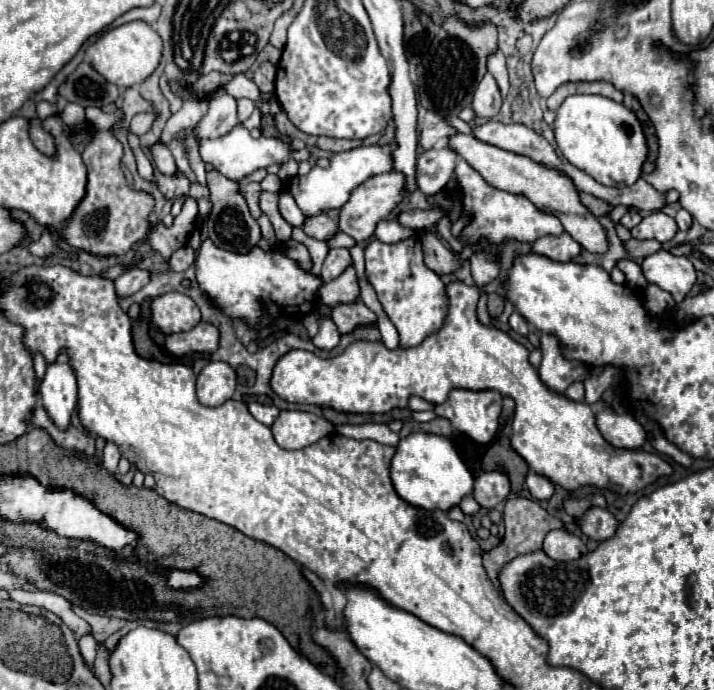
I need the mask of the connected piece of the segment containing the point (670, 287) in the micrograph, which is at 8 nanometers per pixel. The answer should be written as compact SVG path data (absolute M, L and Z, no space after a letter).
M659 250L641 262L641 270L649 284L667 290L675 302L683 302L693 284L697 282L695 268L687 256L675 256L667 250Z

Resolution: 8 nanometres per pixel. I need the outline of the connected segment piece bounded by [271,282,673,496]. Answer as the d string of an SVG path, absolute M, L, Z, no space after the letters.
M453 282L447 286L449 296L449 314L443 328L437 334L431 334L415 348L395 348L387 350L381 342L357 342L351 344L341 356L323 360L305 350L291 350L287 352L273 370L271 388L275 394L293 404L315 404L321 408L333 408L337 412L349 414L385 414L393 408L407 408L407 400L411 396L419 396L431 404L443 404L453 388L467 388L467 390L497 390L503 396L515 398L515 416L513 416L513 436L511 446L515 452L529 464L533 472L545 476L555 486L573 492L581 486L597 486L607 488L615 494L631 494L643 490L657 482L659 478L671 476L673 468L667 460L659 454L649 454L645 450L621 450L613 448L599 432L595 414L591 406L585 402L567 400L563 394L555 394L547 390L547 386L539 380L537 370L529 364L529 352L525 346L509 338L505 332L497 330L495 326L483 326L477 320L475 308L479 300L477 286L465 286L463 282Z

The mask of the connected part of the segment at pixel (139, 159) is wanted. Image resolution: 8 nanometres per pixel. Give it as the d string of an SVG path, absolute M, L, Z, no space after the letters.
M129 132L129 146L131 146L131 150L133 150L139 176L141 176L143 180L147 180L147 182L149 182L149 180L153 182L153 178L155 178L155 176L153 176L153 166L151 166L149 158L143 156L143 150L141 150L141 146L139 146L139 138L137 138L135 134L131 134L131 132Z

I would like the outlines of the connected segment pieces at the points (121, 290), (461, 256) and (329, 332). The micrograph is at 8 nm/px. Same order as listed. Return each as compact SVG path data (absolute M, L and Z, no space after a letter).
M127 270L115 280L117 298L125 298L139 292L147 284L147 280L149 280L149 274L145 270Z
M425 232L421 242L425 248L425 262L437 274L455 274L461 268L463 260L471 258L469 248L463 248L459 254L453 254L433 232Z
M323 318L321 320L321 328L317 332L317 336L313 338L313 344L319 348L319 350L333 350L337 344L339 344L339 332L337 332L337 326L333 324L333 320L329 318Z

